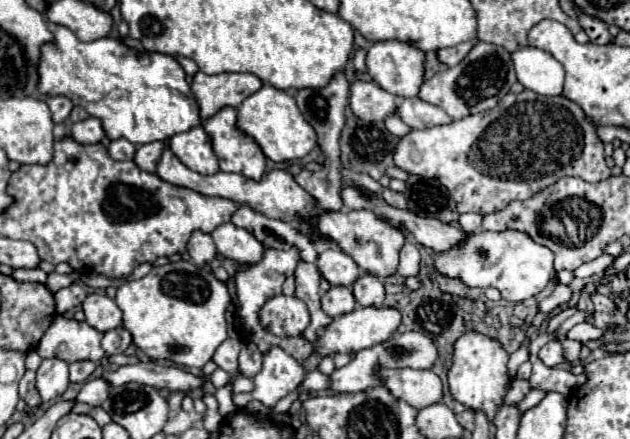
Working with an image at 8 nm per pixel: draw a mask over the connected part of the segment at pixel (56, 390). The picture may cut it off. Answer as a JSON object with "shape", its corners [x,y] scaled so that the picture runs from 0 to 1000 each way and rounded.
{"shape":[[[70,818],[57,850],[57,886],[67,904],[67,918],[95,904],[108,886],[108,827],[95,818]]]}

